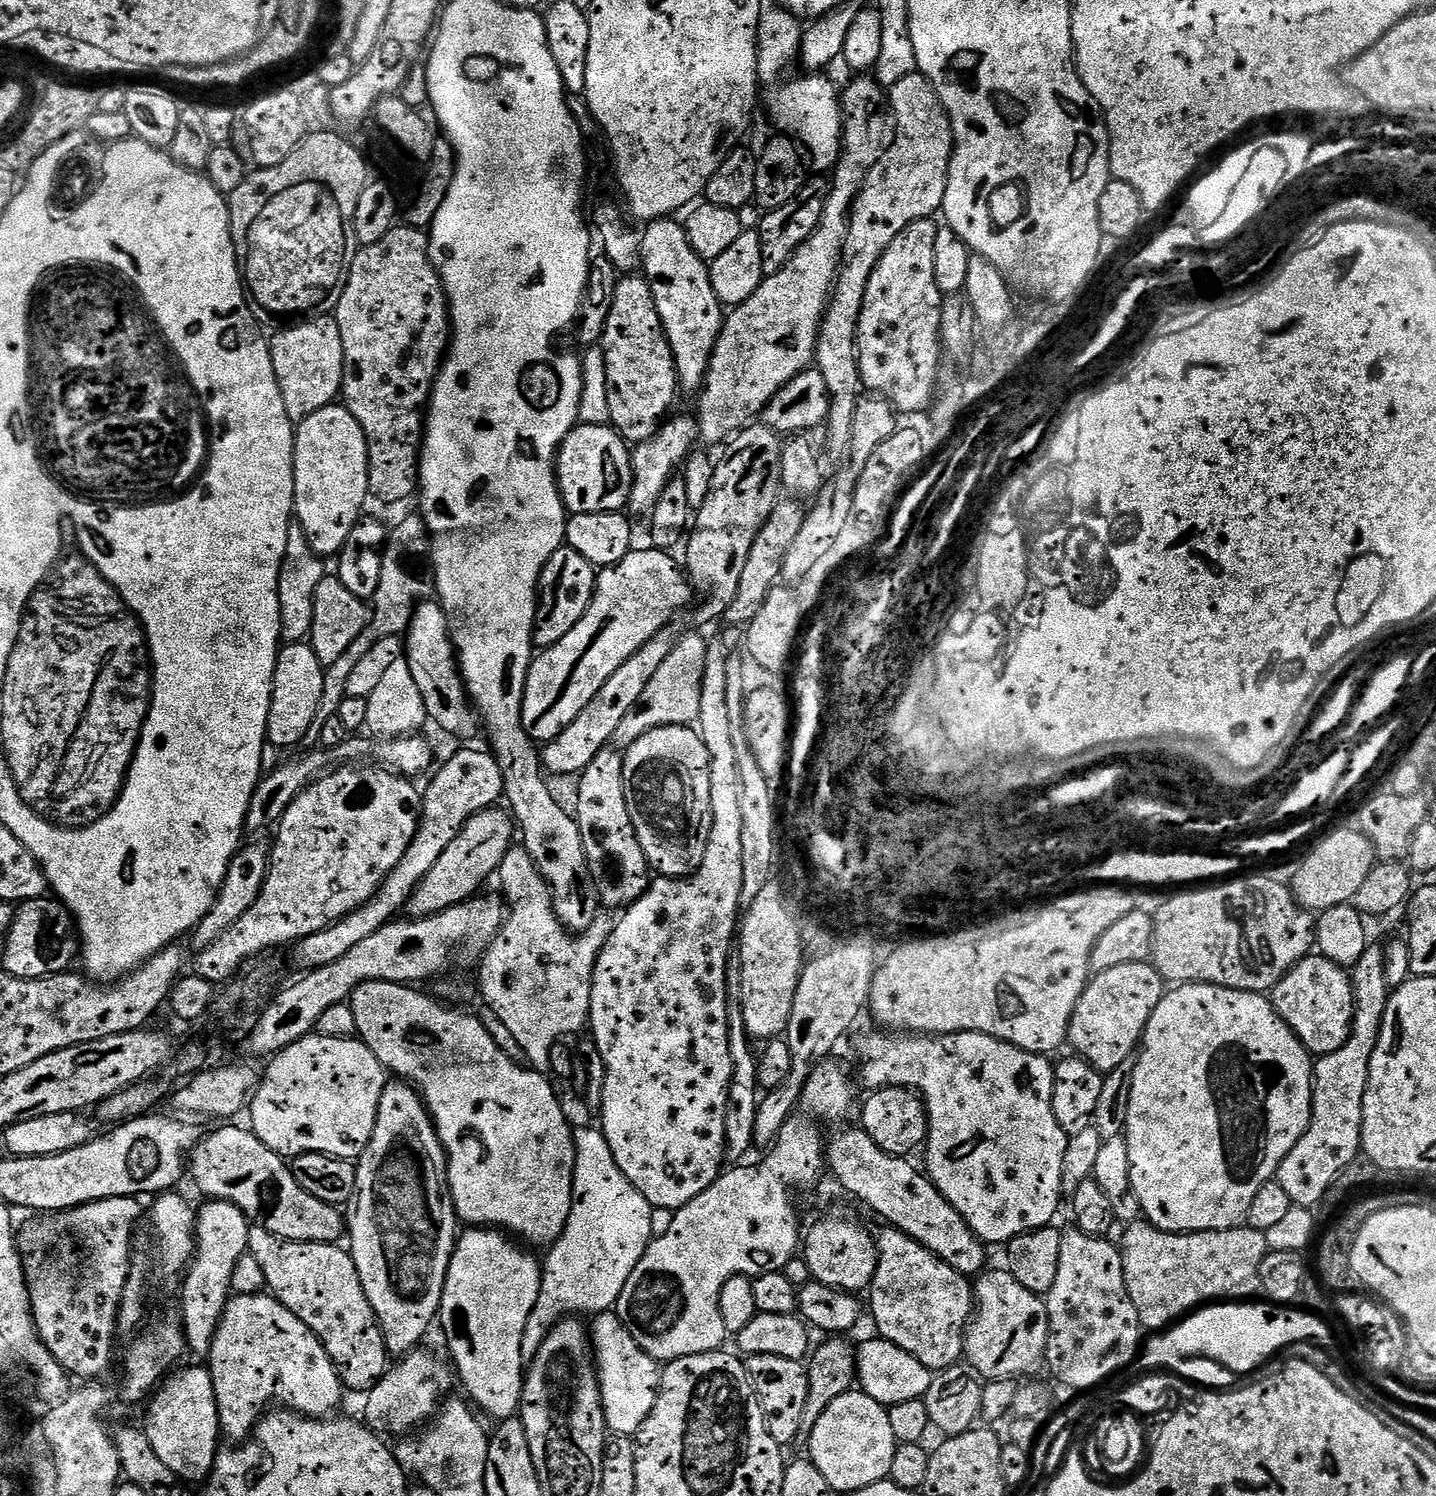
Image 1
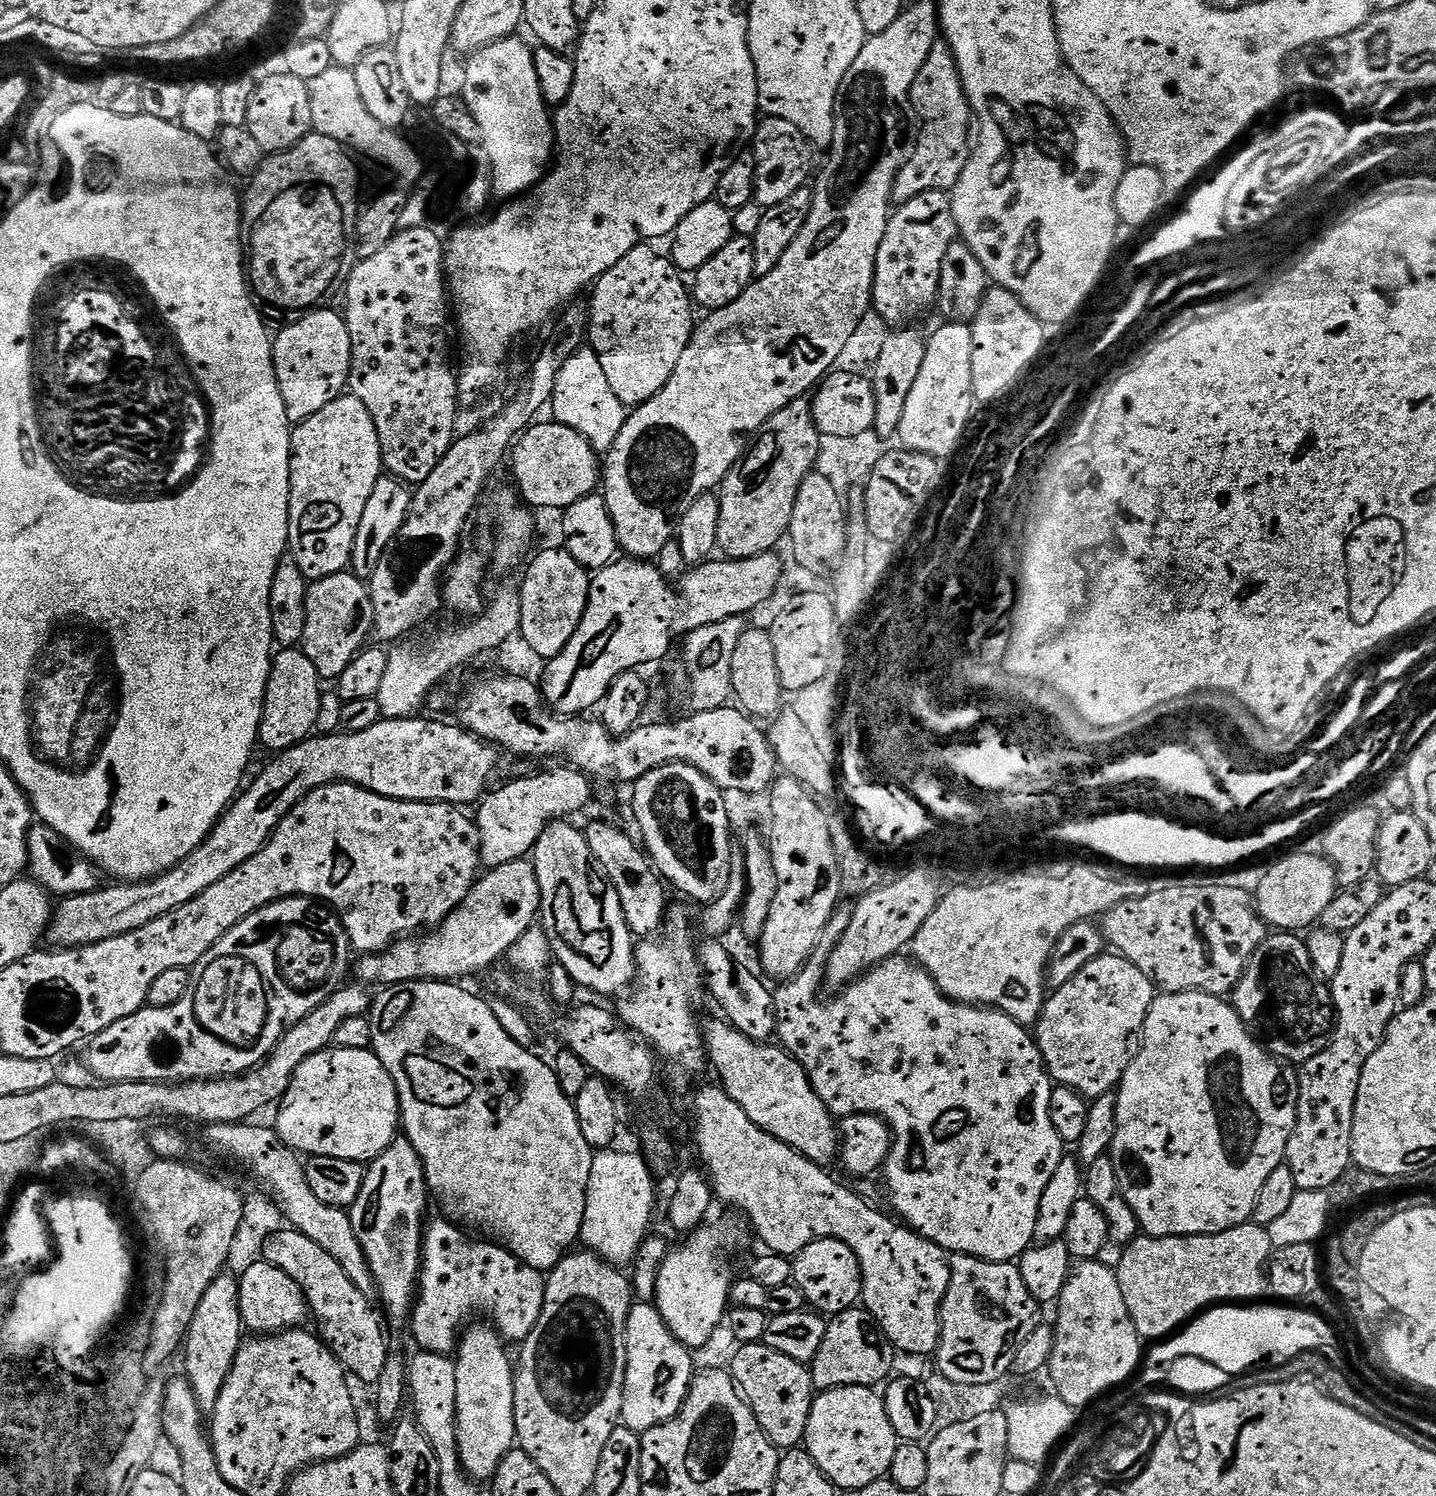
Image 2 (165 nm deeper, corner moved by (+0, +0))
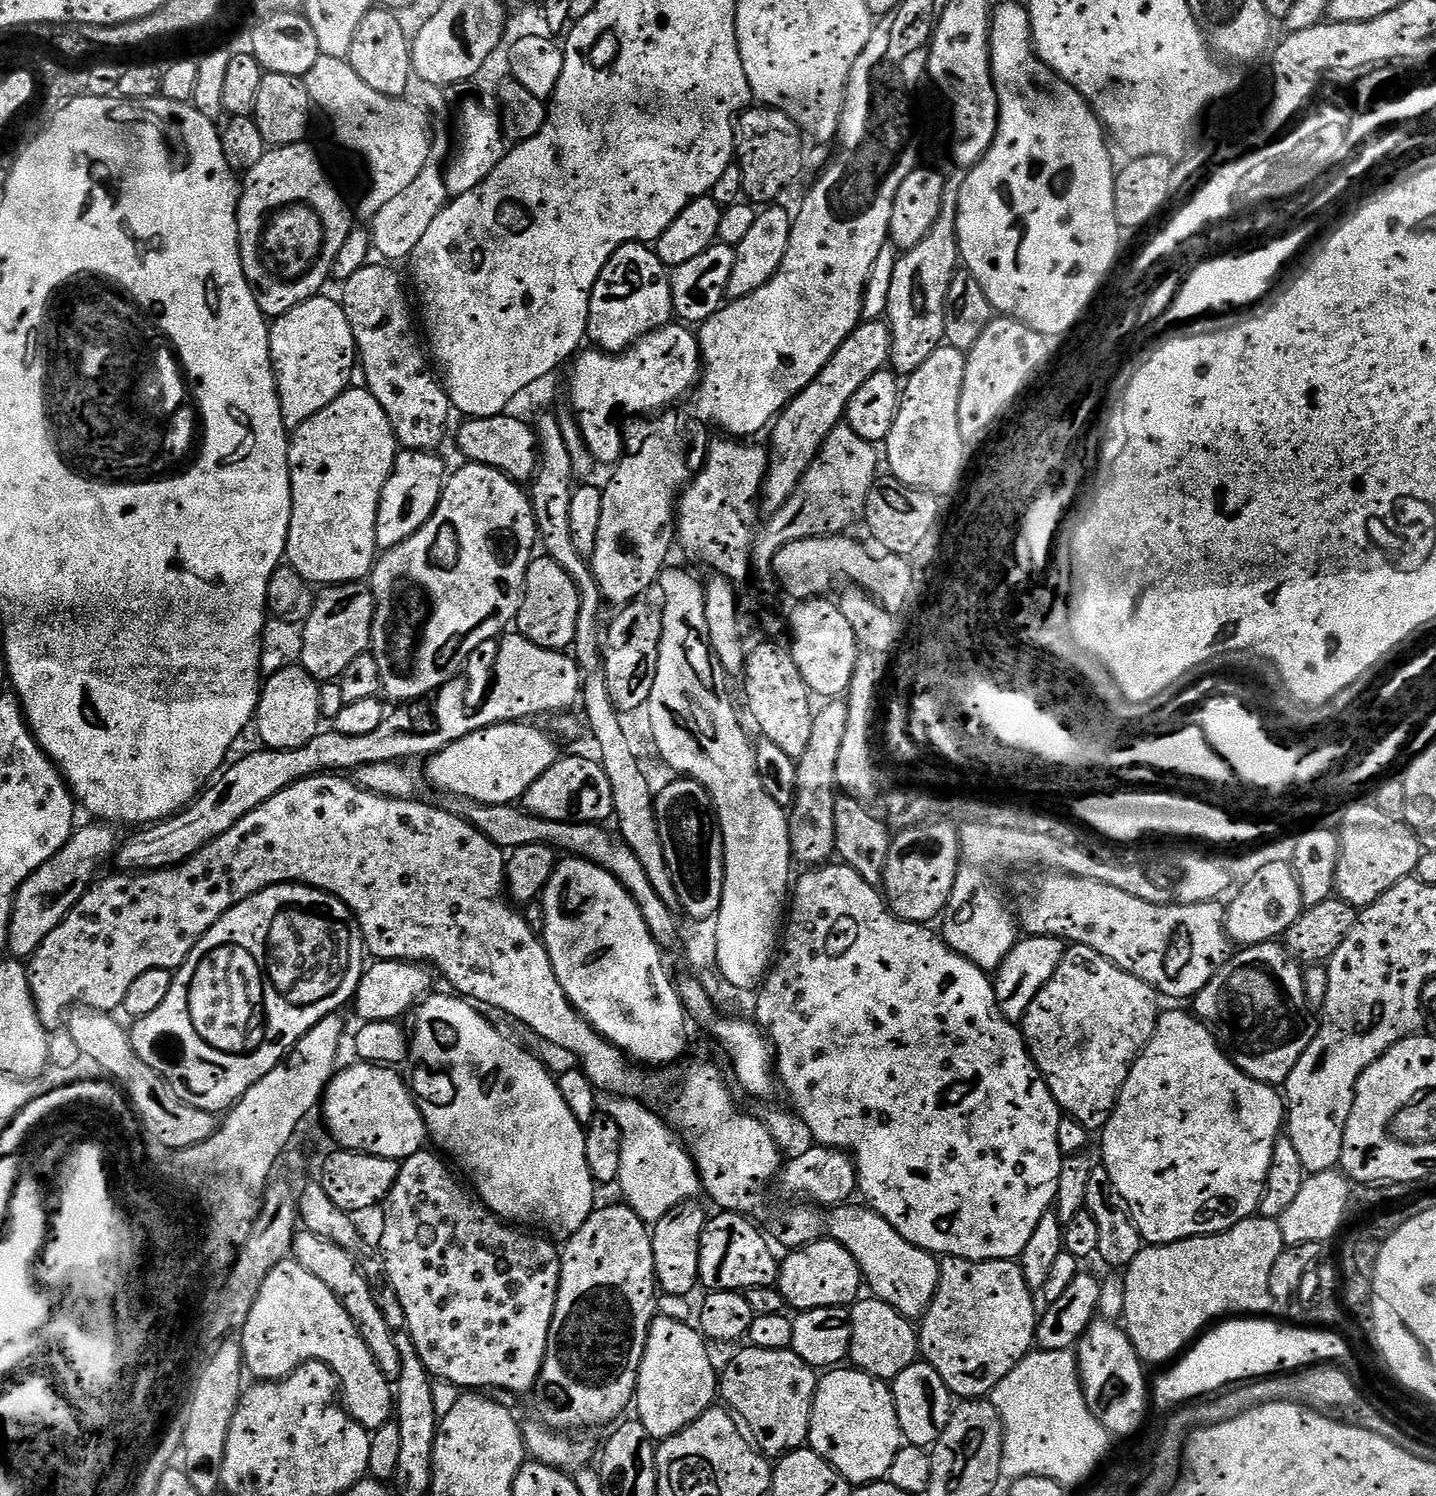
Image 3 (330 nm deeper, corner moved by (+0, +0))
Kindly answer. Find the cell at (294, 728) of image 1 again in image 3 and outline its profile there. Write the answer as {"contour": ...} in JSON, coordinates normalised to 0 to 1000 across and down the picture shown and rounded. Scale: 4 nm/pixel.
{"contour":[[[210,445],[196,447],[183,455],[181,469],[177,479],[177,489],[181,491],[184,500],[197,501],[210,500],[224,487],[223,457]]]}

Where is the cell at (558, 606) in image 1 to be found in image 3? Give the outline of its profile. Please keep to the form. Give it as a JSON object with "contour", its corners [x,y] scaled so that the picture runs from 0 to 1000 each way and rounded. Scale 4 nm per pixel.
{"contour":[[[373,372],[365,388],[365,402],[359,414],[360,422],[378,434],[393,435],[402,423],[404,408],[404,398],[397,385],[385,374]]]}

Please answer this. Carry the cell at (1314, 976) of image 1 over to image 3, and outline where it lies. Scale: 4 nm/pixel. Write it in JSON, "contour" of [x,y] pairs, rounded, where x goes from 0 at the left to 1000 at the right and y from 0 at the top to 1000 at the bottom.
{"contour":[[[891,630],[866,632],[863,636],[831,666],[831,678],[858,693],[857,707],[870,721],[893,726],[898,715],[904,713],[904,707],[909,705],[918,686],[917,680],[911,673],[908,647]]]}

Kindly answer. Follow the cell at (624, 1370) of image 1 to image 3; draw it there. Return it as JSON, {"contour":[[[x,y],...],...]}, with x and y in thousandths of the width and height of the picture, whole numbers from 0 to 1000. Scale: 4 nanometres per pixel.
{"contour":[[[455,880],[442,934],[442,946],[446,952],[450,953],[455,963],[466,963],[499,938],[500,914],[496,912],[493,900],[494,896],[487,887],[482,886],[481,888],[478,883],[470,882],[468,880]]]}

